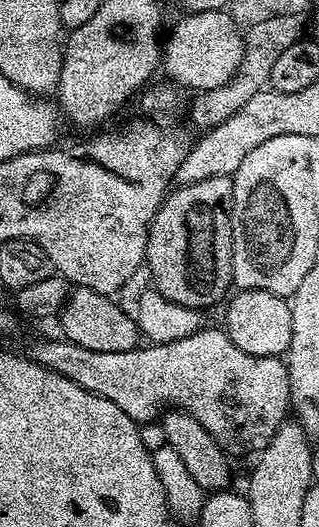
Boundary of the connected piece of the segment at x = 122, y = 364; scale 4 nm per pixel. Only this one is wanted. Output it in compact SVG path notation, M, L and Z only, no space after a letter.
M202 328L191 336L183 336L183 340L141 344L136 350L127 352L91 352L91 348L66 342L61 336L56 337L35 343L27 350L28 357L43 368L51 368L51 372L59 372L59 376L67 376L67 380L75 380L79 388L87 388L87 392L95 392L111 400L111 404L119 404L119 408L123 408L123 412L127 412L127 416L131 416L131 420L138 424L152 423L170 408L185 410L195 416L195 420L199 420L207 432L211 432L222 450L233 456L253 456L260 452L269 443L271 436L275 436L291 410L289 373L284 361L280 357L251 356L243 352L243 348L235 348L229 335L221 328Z

